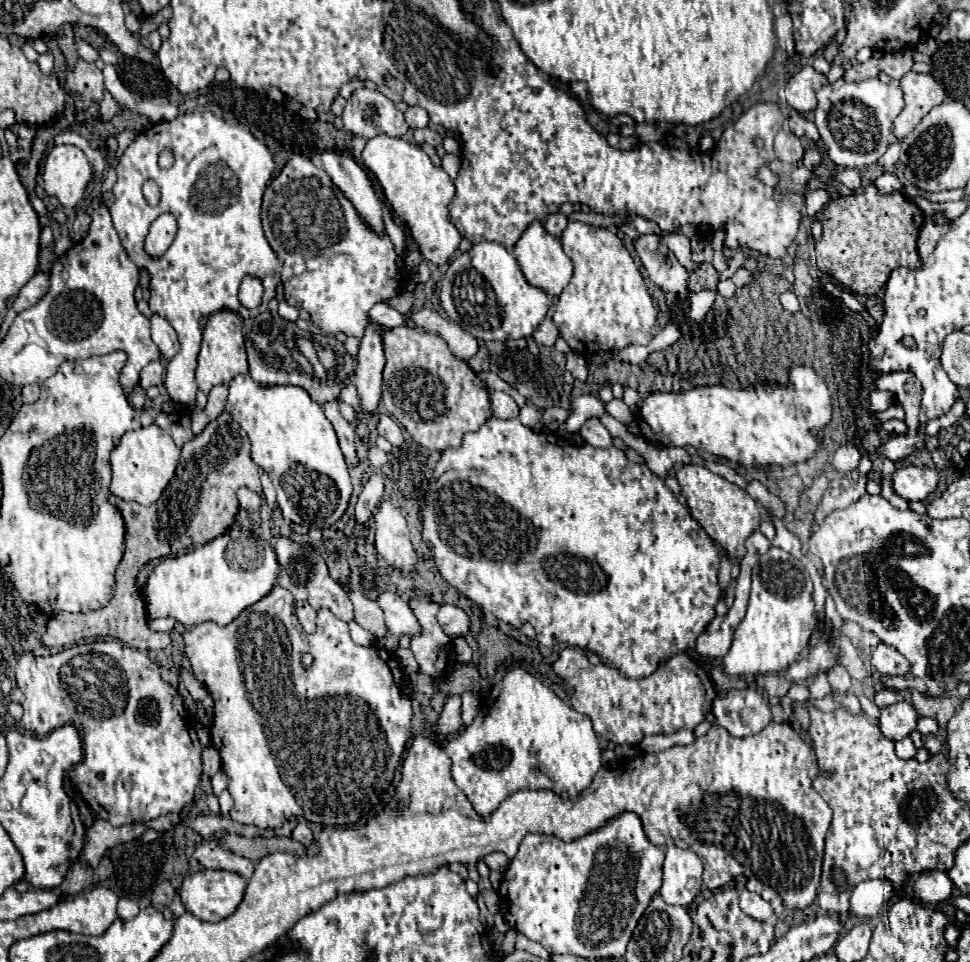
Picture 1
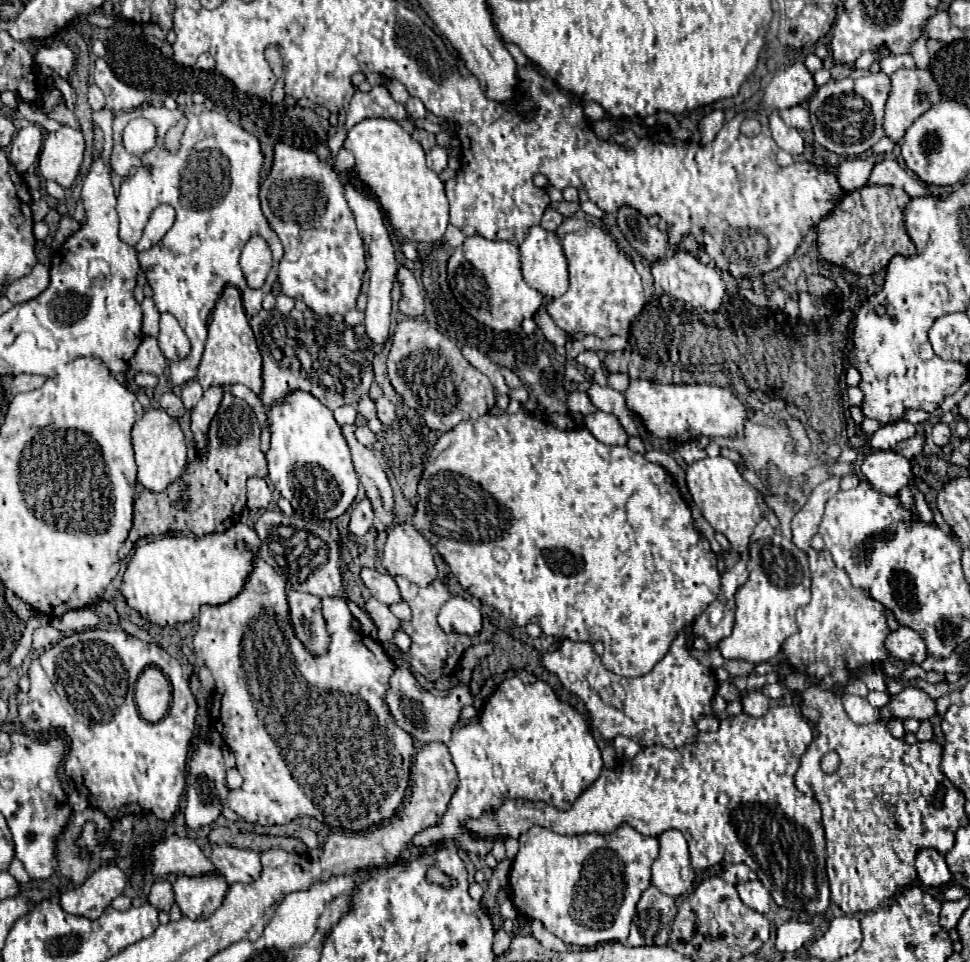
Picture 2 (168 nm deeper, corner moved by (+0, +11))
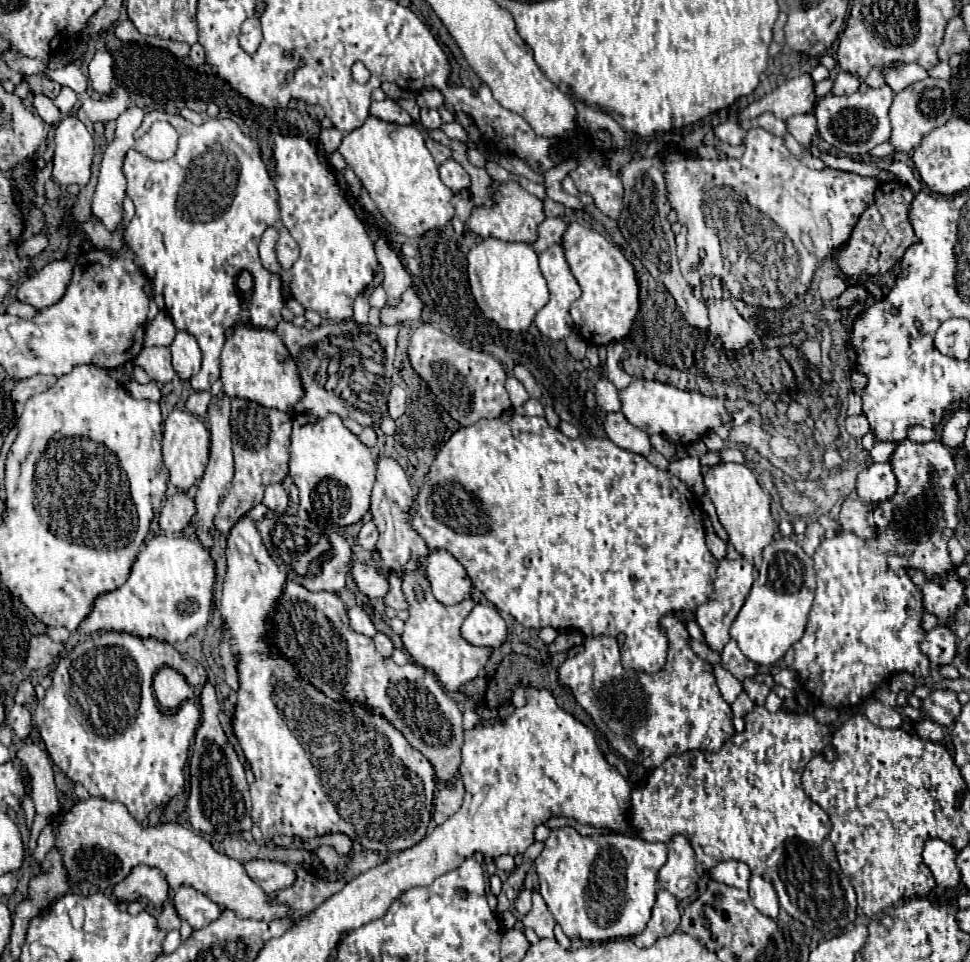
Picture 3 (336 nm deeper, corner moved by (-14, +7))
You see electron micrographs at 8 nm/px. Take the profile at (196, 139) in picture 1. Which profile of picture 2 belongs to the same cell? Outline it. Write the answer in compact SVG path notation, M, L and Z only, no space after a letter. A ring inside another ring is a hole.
M144 106L132 112L118 114L114 118L112 168L118 176L124 178L122 188L118 192L120 238L126 244L134 246L140 240L142 228L146 226L152 210L158 204L166 202L176 208L176 222L162 238L162 244L156 244L152 250L138 254L140 266L144 268L148 284L154 292L152 300L156 308L160 312L170 312L172 316L176 316L192 344L190 354L184 360L170 362L170 380L174 386L182 386L188 380L196 378L196 368L200 364L206 342L208 316L220 292L228 284L240 288L244 310L248 316L254 316L262 310L260 302L276 282L276 270L280 258L284 256L284 250L276 232L272 232L270 224L266 222L260 210L258 190L262 164L264 154L260 150L260 140L254 134L246 132L242 126L232 124L228 116L218 114L214 110L186 114L182 110ZM136 116L144 116L156 126L156 146L140 156L130 154L122 146L124 126ZM180 116L188 116L188 122L180 142L180 150L172 156L162 148L162 138ZM144 162L150 164L154 172L144 172ZM252 236L268 238L268 246L274 256L266 284L258 290L246 286L246 280L238 264L240 252Z

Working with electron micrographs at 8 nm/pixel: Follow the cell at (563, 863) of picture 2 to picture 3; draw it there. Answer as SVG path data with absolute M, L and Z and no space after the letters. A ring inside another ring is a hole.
M570 826L552 830L550 838L544 844L546 846L542 854L536 858L540 894L546 900L548 910L554 914L556 922L562 926L564 934L570 940L578 936L588 942L604 942L610 938L632 938L646 928L656 900L656 876L662 864L666 862L666 844L648 842L642 838L616 834L616 832L582 836L578 830Z

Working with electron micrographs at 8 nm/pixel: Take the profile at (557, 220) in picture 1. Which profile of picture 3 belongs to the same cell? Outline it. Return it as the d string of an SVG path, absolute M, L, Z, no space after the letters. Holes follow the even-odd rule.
M544 218L542 224L538 224L538 236L532 242L536 254L550 248L550 244L558 244L564 230L566 230L566 222L562 218Z

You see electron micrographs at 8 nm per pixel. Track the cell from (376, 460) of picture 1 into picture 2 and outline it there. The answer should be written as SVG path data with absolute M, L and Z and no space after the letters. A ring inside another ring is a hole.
M360 426L360 428L356 430L356 438L358 438L358 442L362 442L366 448L372 448L372 444L376 442L376 434L374 434L368 426Z

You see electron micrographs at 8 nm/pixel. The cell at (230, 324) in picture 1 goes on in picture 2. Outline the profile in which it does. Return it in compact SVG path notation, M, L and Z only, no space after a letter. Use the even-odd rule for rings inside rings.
M226 286L220 300L214 306L212 320L208 324L208 340L204 346L202 362L198 366L198 382L202 388L210 388L212 384L224 386L224 384L244 384L256 394L260 394L262 388L262 356L256 348L256 340L252 334L252 328L248 324L240 292L234 286Z

